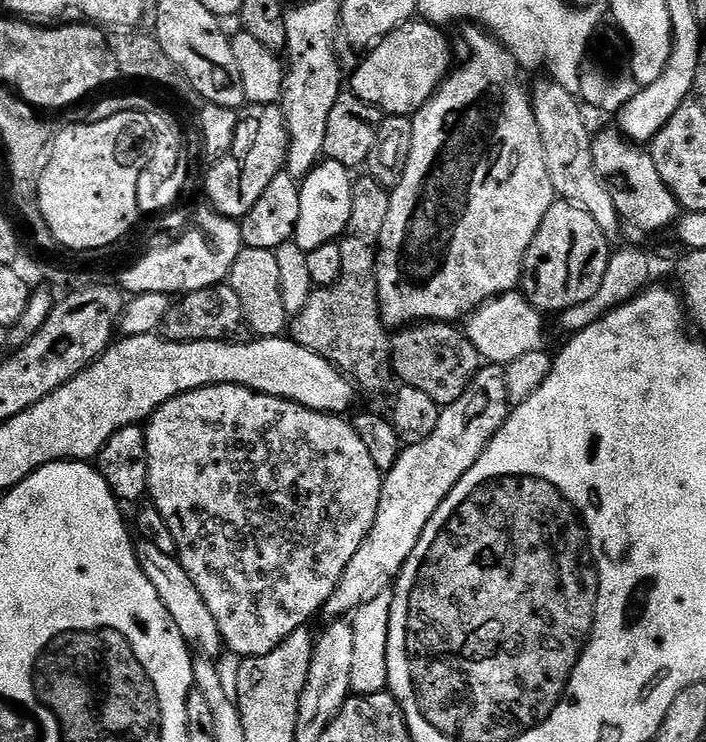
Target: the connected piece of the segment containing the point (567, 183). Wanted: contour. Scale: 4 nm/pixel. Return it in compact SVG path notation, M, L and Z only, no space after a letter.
M544 78L530 84L530 99L538 122L538 134L542 138L542 150L546 154L550 186L554 186L559 199L591 214L594 222L598 222L598 230L606 234L609 245L619 245L622 217L618 206L614 204L614 198L610 198L606 182L598 174L598 166L594 166L594 132L593 129L588 129L588 120L584 117L585 109L578 96L570 94L551 78Z

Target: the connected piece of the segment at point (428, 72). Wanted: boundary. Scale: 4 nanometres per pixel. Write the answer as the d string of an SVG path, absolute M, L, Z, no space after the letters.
M416 18L394 29L389 36L384 36L376 45L367 49L364 61L350 76L350 91L367 104L373 104L381 113L390 116L412 116L431 96L439 90L440 85L448 79L452 64L452 48L437 25Z

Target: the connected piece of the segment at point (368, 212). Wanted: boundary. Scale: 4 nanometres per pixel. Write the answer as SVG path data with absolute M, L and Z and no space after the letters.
M361 175L352 185L352 205L350 206L350 222L347 235L339 241L342 250L342 274L329 288L313 287L309 301L297 316L291 317L290 336L297 340L306 350L326 358L340 372L344 373L361 393L384 392L388 383L393 383L392 371L392 336L384 319L380 317L378 302L378 282L376 281L376 259L380 253L382 226L386 222L386 214L392 201L389 189L382 187L373 176Z

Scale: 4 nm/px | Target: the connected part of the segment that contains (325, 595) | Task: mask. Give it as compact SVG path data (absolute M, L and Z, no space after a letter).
M233 384L206 386L182 394L178 398L170 398L170 402L163 404L157 412L148 417L144 433L148 455L150 502L158 510L158 514L166 518L170 534L174 534L176 556L186 574L190 574L194 586L198 586L202 602L210 606L210 614L214 614L214 622L218 622L223 647L241 658L270 654L270 650L274 650L278 642L290 638L294 630L305 627L311 616L319 617L323 613L324 603L334 594L346 566L350 566L350 558L354 558L358 546L362 546L366 534L370 534L374 526L384 476L378 470L378 466L374 466L362 438L358 438L358 434L347 419L344 420L336 414L312 412L309 408L289 400L267 396Z

